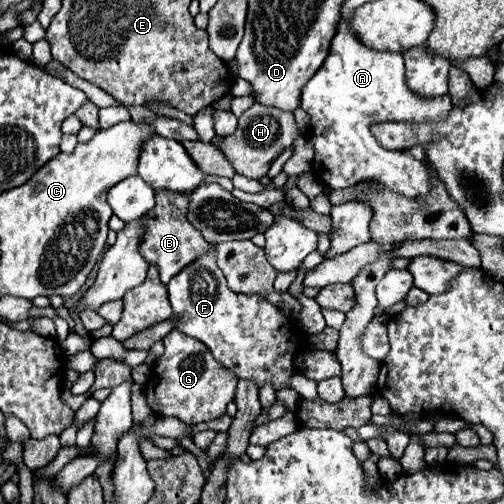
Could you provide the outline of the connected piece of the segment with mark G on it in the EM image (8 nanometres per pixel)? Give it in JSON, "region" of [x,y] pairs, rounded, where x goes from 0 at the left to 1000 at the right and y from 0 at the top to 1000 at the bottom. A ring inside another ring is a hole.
{"region":[[[339,655],[327,671],[327,702],[300,730],[300,750],[288,766],[292,802],[312,825],[343,825],[375,845],[438,829],[454,798],[466,794],[470,754],[419,706],[415,690],[367,663]]]}

